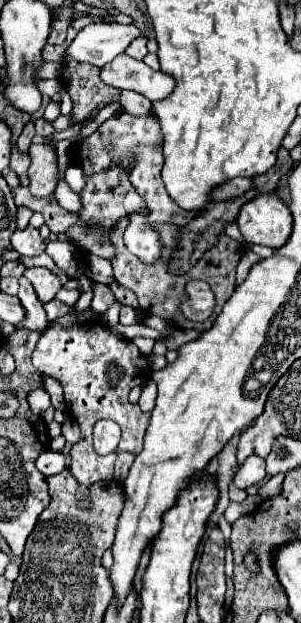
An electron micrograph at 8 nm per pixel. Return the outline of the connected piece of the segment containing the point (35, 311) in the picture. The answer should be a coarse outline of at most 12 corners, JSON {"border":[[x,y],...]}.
{"border":[[26,278],[16,296],[26,310],[22,328],[46,330],[46,312]]}

